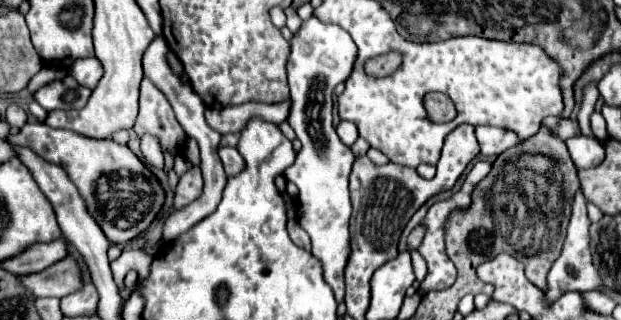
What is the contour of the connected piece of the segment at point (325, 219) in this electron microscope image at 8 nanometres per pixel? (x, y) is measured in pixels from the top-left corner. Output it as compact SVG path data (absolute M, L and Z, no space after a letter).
M310 16L290 40L290 58L286 66L292 96L288 122L302 142L302 150L298 152L296 162L286 168L284 176L298 186L298 224L308 232L312 240L312 256L322 262L324 280L332 286L338 302L344 300L344 266L350 254L348 220L352 206L348 196L348 176L356 156L340 142L332 126L332 94L336 84L346 82L350 76L356 56L358 48L344 28L338 24L324 24L316 16Z

